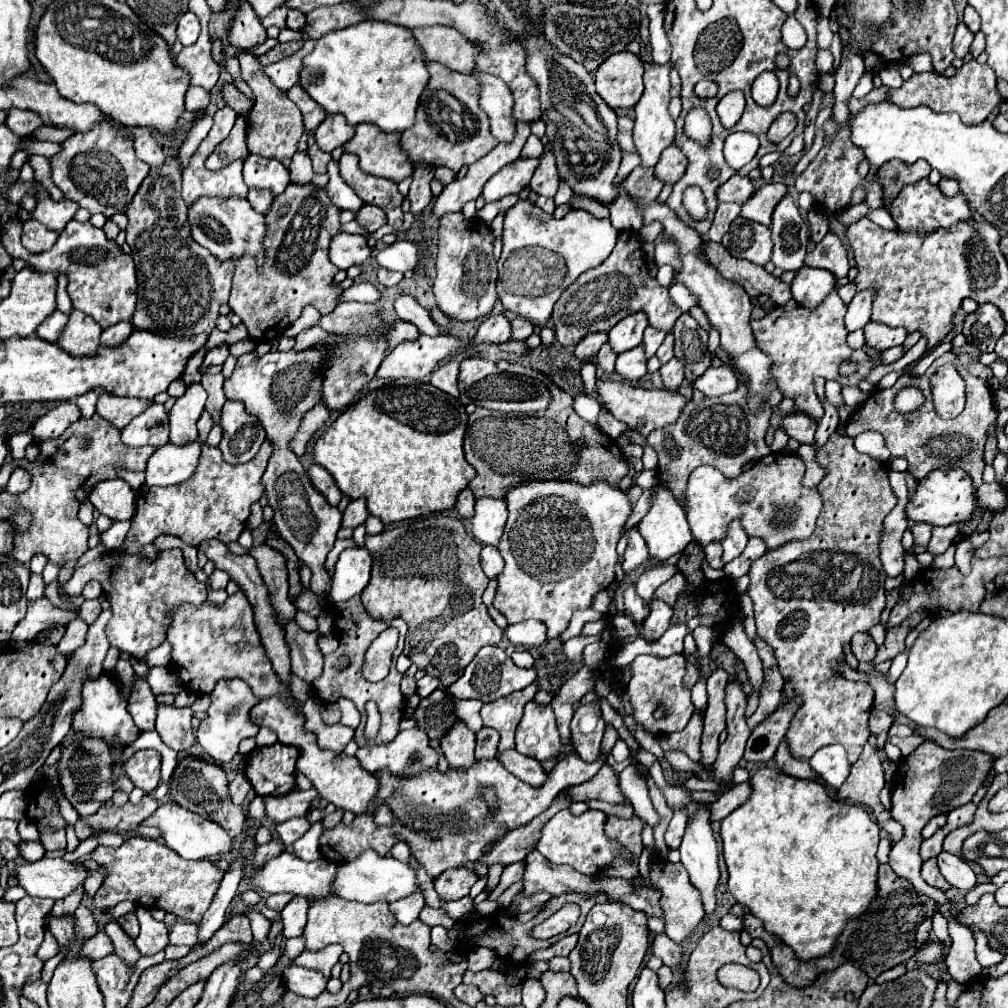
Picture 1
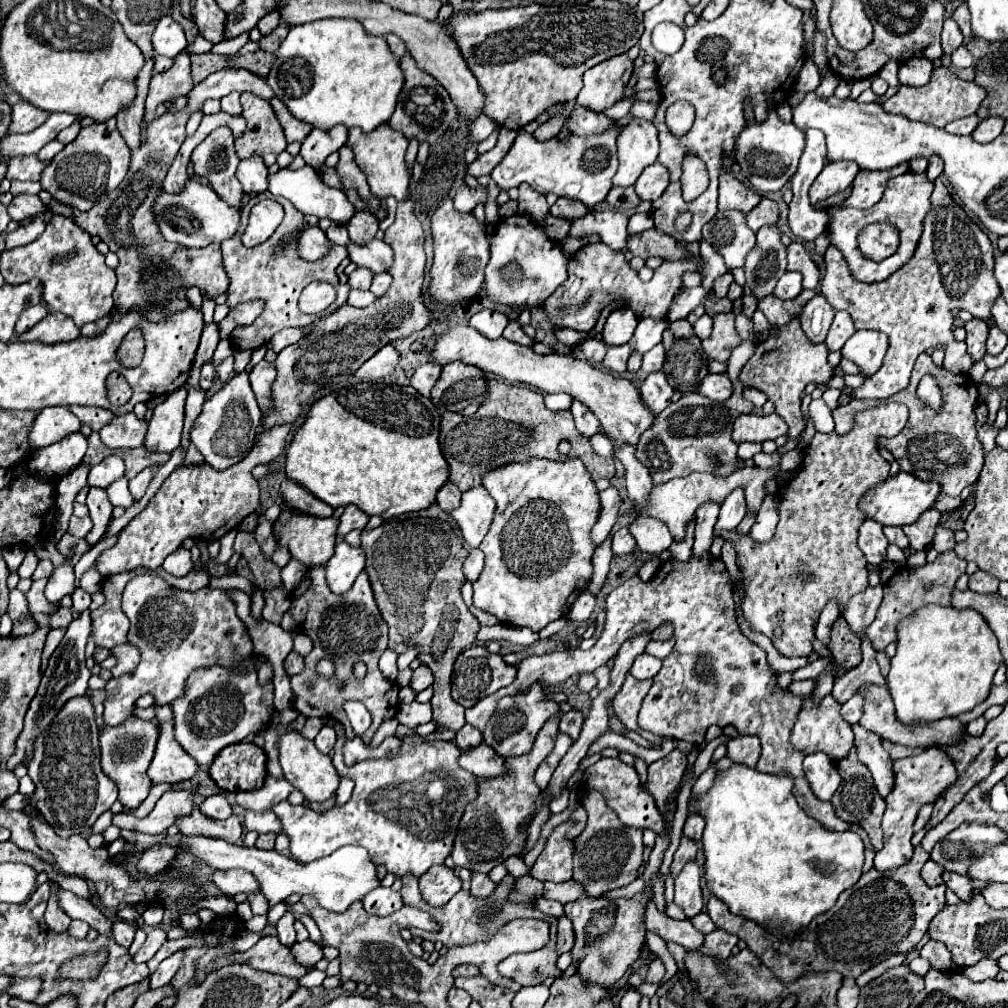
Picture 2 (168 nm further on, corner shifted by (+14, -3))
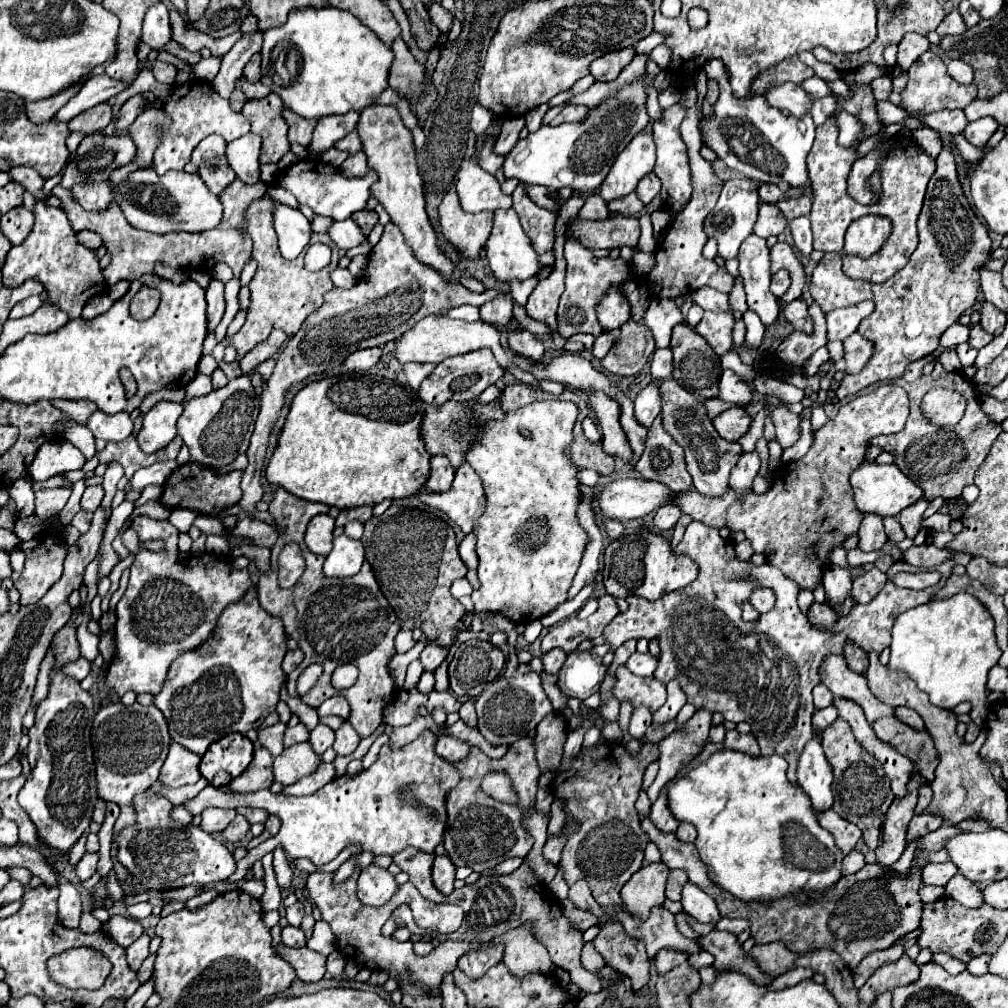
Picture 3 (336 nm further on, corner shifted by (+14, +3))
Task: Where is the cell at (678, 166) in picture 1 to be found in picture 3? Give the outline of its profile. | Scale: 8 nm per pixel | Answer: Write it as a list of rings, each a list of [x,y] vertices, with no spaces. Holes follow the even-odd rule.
[[[654,171],[648,173],[648,175],[644,175],[644,179],[636,187],[636,193],[638,193],[640,201],[642,203],[650,203],[660,193],[660,185],[662,183],[660,183],[660,179],[658,179],[658,175]]]

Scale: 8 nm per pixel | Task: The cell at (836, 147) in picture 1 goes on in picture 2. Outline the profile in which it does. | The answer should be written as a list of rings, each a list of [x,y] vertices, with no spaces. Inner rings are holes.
[[[902,163],[900,167],[896,165],[894,169],[888,169],[888,171],[860,171],[856,175],[856,181],[852,185],[852,195],[848,197],[846,203],[838,205],[838,207],[854,207],[854,209],[870,209],[874,207],[882,195],[884,195],[884,189],[886,189],[886,183],[888,179],[892,179],[894,175],[902,175],[906,173],[910,167],[908,163]]]

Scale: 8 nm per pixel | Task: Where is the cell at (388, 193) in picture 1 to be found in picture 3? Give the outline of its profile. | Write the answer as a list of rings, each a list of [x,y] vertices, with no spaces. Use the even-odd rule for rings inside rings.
[[[356,131],[348,133],[348,135],[346,135],[342,141],[338,141],[334,147],[336,147],[336,149],[340,149],[340,151],[346,151],[348,155],[354,155],[356,151],[362,151],[362,143],[360,143],[360,139],[358,139]]]

